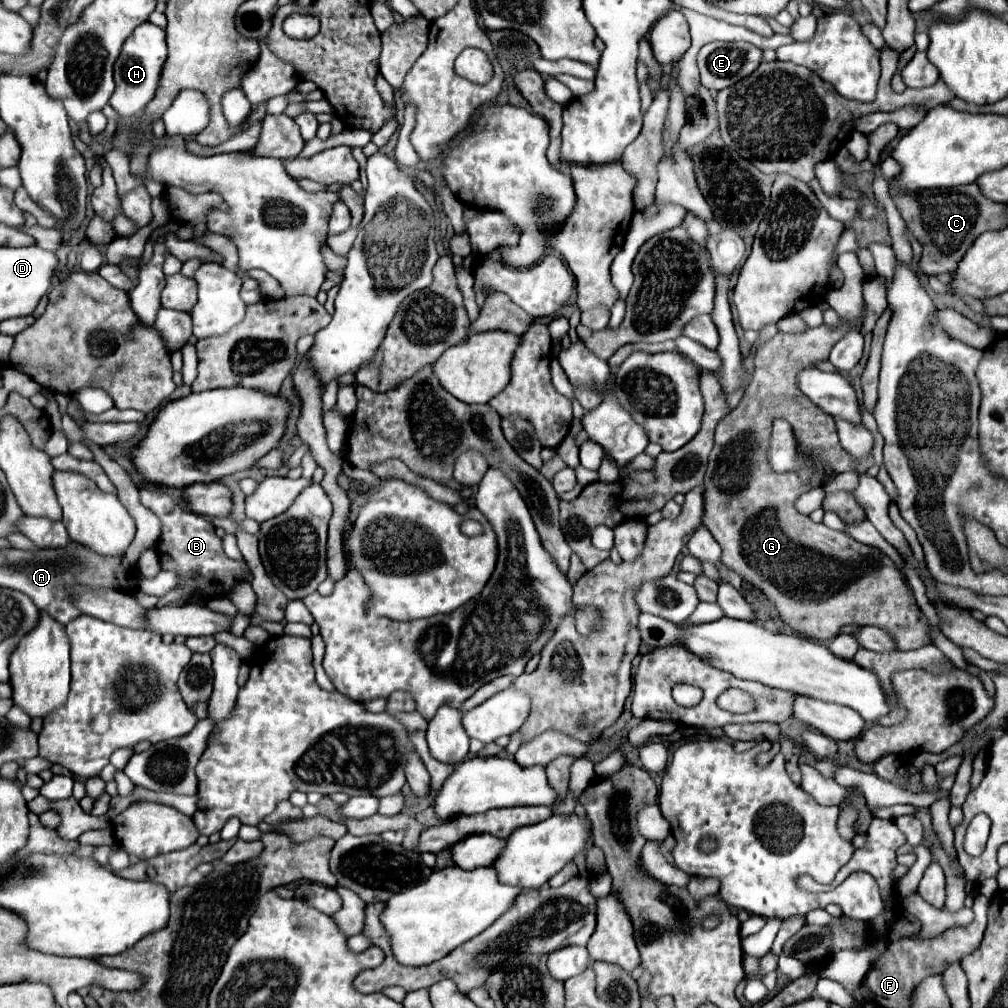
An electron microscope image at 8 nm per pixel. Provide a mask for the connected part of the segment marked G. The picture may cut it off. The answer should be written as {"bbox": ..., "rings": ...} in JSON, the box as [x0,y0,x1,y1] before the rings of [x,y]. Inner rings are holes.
{"bbox":[703,312,931,650],"rings":[[[865,312],[855,320],[839,318],[837,326],[821,324],[817,328],[807,328],[801,334],[783,334],[779,332],[773,340],[759,346],[755,352],[755,372],[751,376],[751,382],[739,402],[737,408],[733,408],[727,416],[723,416],[715,428],[715,446],[709,456],[705,480],[703,480],[703,524],[713,534],[713,538],[719,542],[723,554],[721,562],[735,570],[741,578],[749,580],[757,588],[761,588],[769,600],[775,602],[779,616],[801,636],[809,640],[831,640],[839,634],[839,628],[845,624],[853,626],[877,626],[885,630],[897,650],[915,650],[925,644],[931,644],[927,636],[927,618],[921,616],[917,604],[913,602],[913,596],[903,582],[899,570],[895,564],[877,548],[865,546],[857,540],[853,540],[849,534],[837,532],[827,528],[825,524],[811,522],[809,516],[803,516],[795,510],[793,502],[797,496],[807,492],[809,488],[819,486],[819,478],[813,476],[809,486],[799,484],[799,476],[787,474],[775,474],[767,460],[765,460],[765,448],[769,444],[769,424],[775,418],[785,418],[789,424],[793,424],[793,430],[797,430],[797,440],[801,444],[801,450],[807,454],[819,454],[819,458],[829,464],[833,472],[845,472],[851,468],[851,456],[841,448],[837,438],[837,428],[833,418],[817,408],[807,396],[801,394],[801,390],[795,384],[795,374],[805,368],[813,366],[815,360],[825,360],[829,356],[831,346],[841,340],[849,330],[859,328],[865,320]]]}

